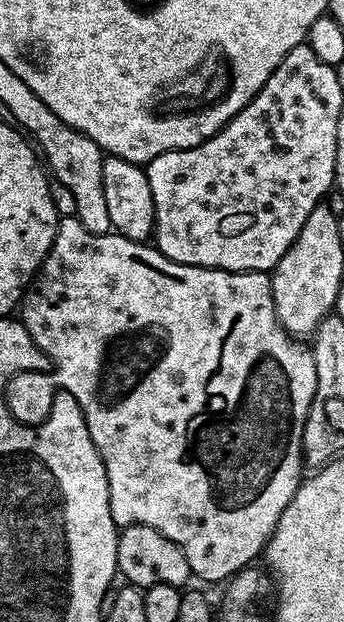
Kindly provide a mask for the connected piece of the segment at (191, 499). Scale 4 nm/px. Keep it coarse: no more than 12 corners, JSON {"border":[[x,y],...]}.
{"border":[[57,223],[18,319],[117,529],[263,553],[318,382],[271,275]]}

